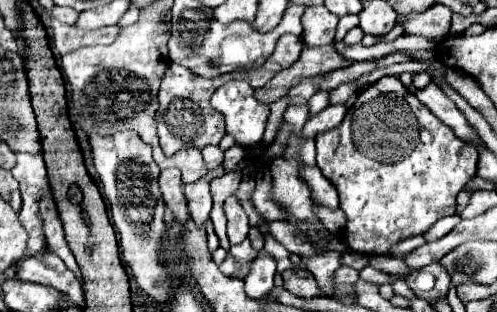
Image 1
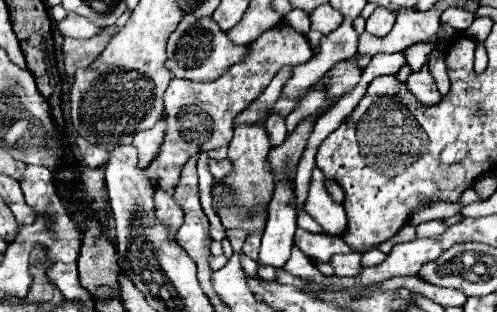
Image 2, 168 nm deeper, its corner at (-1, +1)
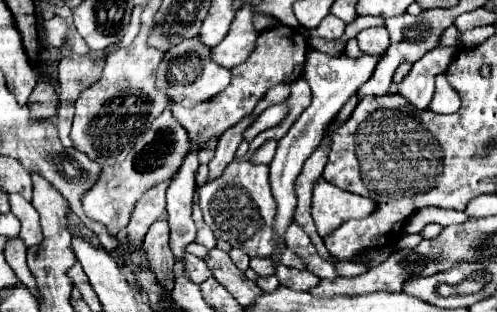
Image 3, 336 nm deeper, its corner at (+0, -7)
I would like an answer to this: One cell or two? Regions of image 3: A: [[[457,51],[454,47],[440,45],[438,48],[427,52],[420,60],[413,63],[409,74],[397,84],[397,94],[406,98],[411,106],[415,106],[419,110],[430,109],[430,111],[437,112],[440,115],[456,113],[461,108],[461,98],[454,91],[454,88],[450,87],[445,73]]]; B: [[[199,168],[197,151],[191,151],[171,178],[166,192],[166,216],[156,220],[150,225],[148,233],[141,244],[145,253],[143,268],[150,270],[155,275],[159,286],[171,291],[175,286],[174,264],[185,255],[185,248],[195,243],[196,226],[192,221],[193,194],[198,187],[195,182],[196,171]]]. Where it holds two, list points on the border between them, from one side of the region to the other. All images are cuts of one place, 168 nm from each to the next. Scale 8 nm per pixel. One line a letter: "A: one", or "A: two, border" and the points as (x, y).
A: two, border (444, 74), (440, 73), (434, 79), (433, 94), (427, 105), (428, 108)
B: two, border (166, 216), (169, 228), (169, 248), (177, 259)

